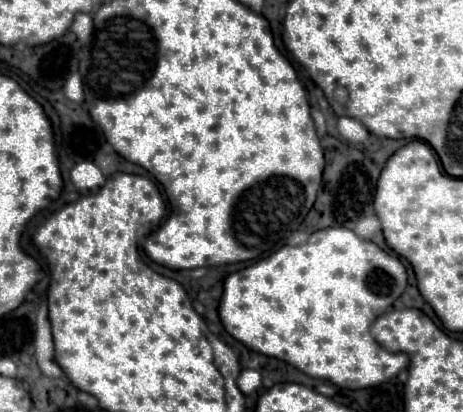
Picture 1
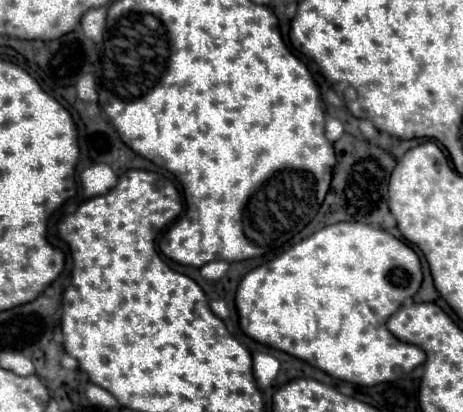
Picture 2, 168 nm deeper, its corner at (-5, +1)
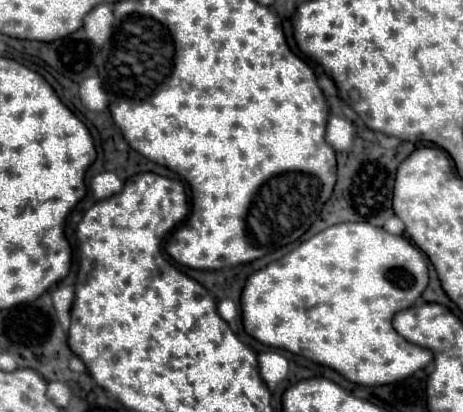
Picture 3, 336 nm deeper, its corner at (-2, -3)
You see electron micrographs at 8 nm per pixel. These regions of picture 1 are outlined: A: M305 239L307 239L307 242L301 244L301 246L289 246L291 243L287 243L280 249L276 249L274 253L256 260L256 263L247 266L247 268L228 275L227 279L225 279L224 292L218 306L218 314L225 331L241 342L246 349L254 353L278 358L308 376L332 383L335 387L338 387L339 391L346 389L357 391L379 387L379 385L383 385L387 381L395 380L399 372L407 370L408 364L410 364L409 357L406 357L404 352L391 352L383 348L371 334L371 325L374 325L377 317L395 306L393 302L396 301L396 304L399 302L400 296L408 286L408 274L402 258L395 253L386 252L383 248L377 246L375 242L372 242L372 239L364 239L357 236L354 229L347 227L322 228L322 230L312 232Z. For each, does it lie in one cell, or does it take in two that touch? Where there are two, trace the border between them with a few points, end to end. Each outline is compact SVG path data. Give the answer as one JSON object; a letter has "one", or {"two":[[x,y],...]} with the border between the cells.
{"A":"one"}

